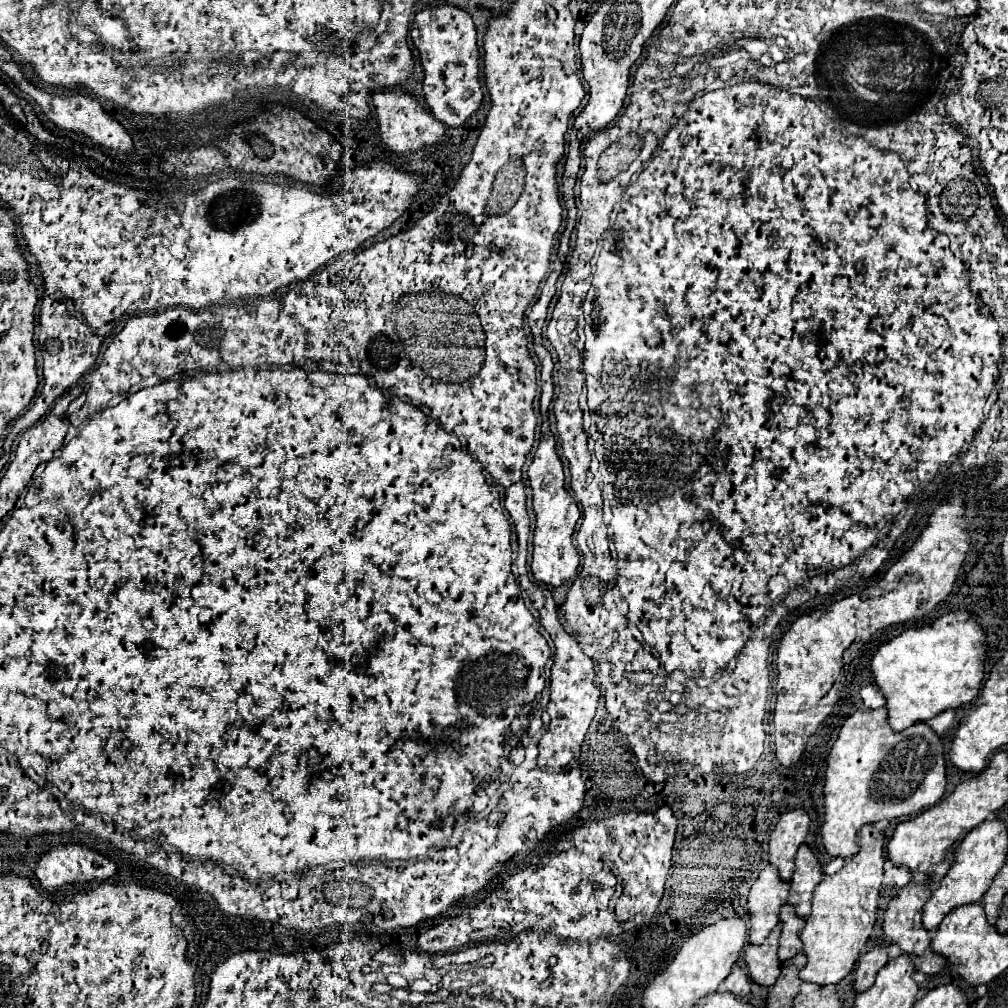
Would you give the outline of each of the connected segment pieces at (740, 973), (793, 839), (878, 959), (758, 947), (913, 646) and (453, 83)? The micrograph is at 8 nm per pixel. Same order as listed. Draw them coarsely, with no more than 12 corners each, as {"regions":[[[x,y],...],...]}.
{"regions":[[[736,964],[722,988],[738,996],[750,992],[748,974]],[[802,808],[780,816],[770,834],[770,864],[790,880],[796,850],[810,832]],[[876,946],[858,960],[854,988],[864,992],[888,962],[888,946]],[[780,924],[764,944],[746,946],[752,980],[772,986],[780,976]],[[954,612],[880,646],[890,726],[974,700],[986,632]],[[416,12],[424,98],[460,128],[482,104],[472,16]]]}

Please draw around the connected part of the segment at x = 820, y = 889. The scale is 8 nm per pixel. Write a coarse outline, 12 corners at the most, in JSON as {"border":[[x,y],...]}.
{"border":[[886,836],[814,888],[802,980],[838,984],[876,922]]}

